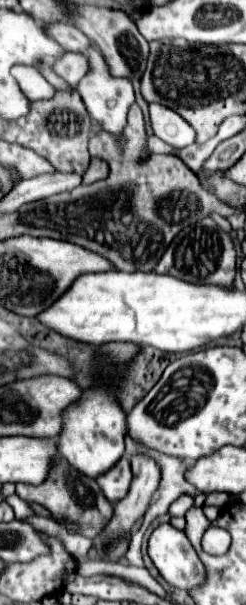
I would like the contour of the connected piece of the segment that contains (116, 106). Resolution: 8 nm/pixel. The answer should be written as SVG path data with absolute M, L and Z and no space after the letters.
M88 47L86 57L88 57L88 63L90 63L90 69L88 69L86 77L80 79L80 83L76 85L76 91L80 93L88 113L92 115L92 119L98 121L104 131L118 133L118 131L124 129L128 107L134 103L132 83L128 79L122 79L122 77L112 77L106 59L102 57L102 53L96 47Z

